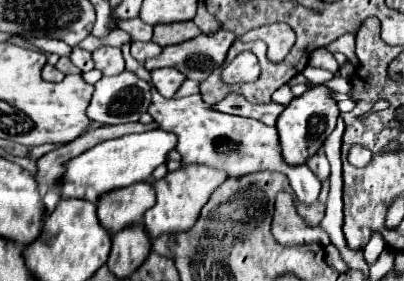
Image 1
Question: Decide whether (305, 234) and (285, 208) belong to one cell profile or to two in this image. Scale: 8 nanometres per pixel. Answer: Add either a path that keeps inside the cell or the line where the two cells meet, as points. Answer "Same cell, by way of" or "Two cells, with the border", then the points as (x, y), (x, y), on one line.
Same cell, by way of (289, 225)

